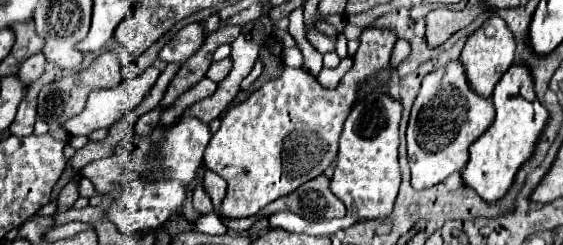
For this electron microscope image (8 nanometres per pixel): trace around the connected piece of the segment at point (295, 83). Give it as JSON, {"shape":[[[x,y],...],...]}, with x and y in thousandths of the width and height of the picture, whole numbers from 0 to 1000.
{"shape":[[[654,106],[639,139],[629,269],[600,359],[579,367],[536,278],[504,278],[497,318],[472,335],[458,376],[448,376],[437,416],[409,441],[362,629],[366,686],[394,718],[405,751],[387,873],[405,898],[451,882],[483,816],[522,784],[540,743],[572,710],[600,629],[607,506],[632,408],[636,351],[657,302],[693,278],[689,253],[700,171],[700,131]]]}

